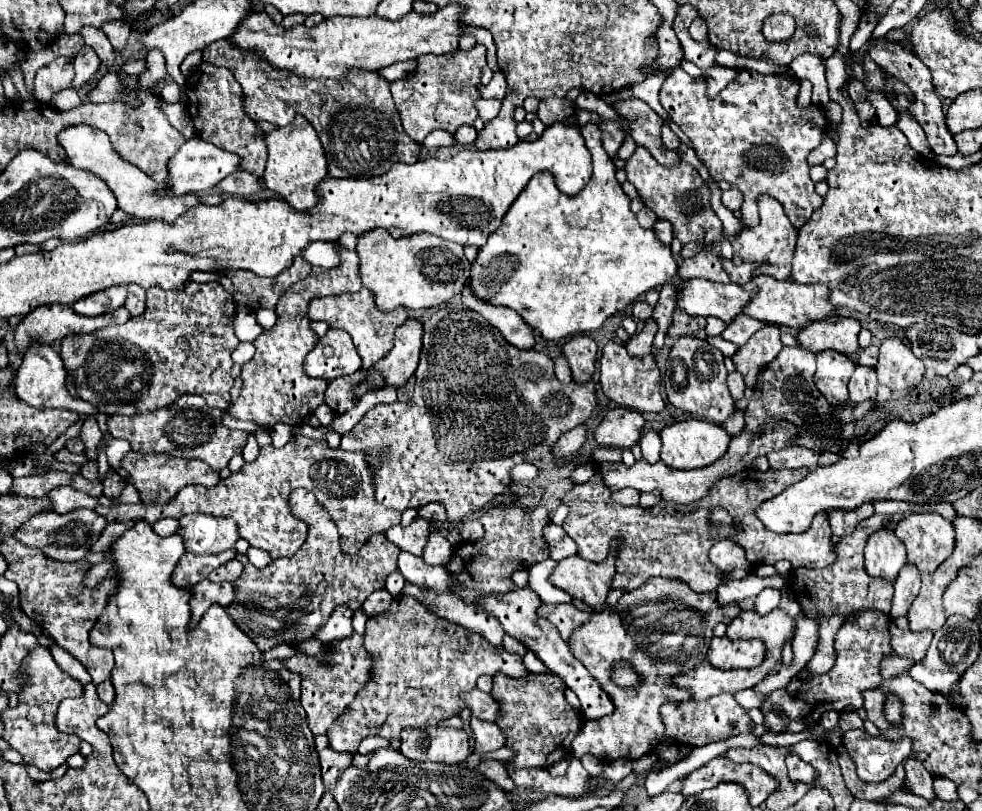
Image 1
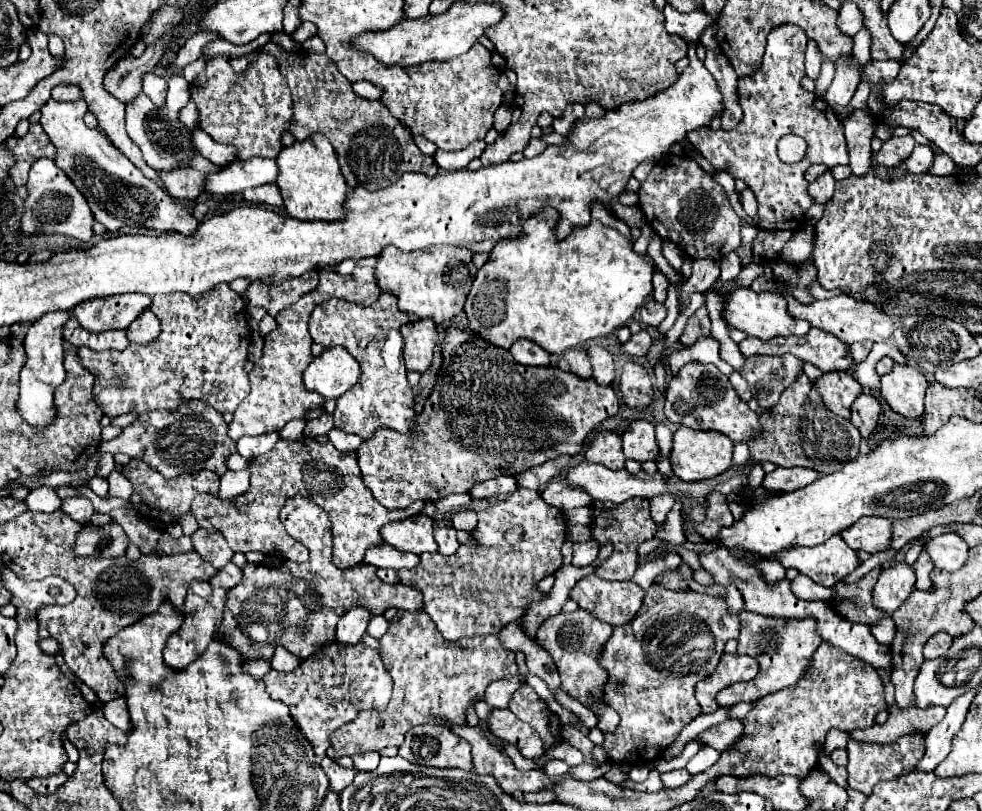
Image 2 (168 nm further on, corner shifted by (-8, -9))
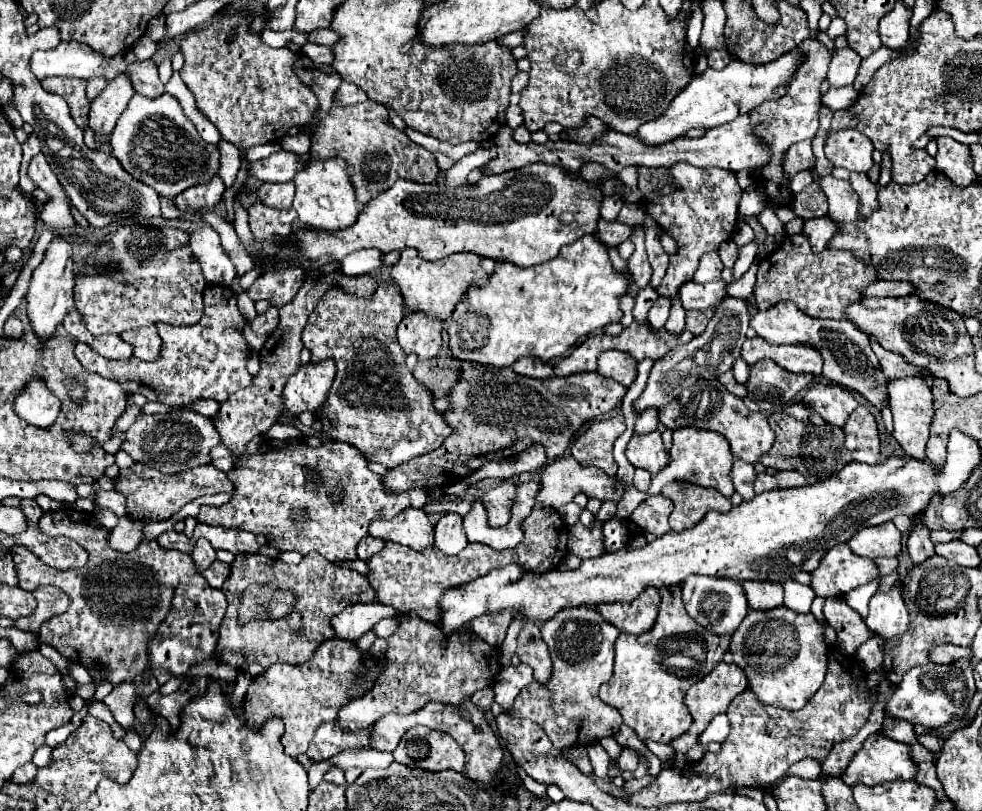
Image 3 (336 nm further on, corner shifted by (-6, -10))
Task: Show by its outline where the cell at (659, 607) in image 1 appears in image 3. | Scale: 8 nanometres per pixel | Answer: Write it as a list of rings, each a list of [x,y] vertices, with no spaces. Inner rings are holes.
[[[675,585],[675,589],[659,589],[659,593],[661,593],[661,607],[659,607],[659,617],[657,617],[657,621],[655,621],[655,627],[653,627],[653,629],[651,629],[651,631],[649,631],[649,633],[643,633],[643,635],[639,635],[639,637],[631,637],[631,635],[625,635],[625,633],[621,633],[621,635],[619,635],[619,639],[617,639],[617,643],[615,643],[615,673],[613,673],[613,677],[611,677],[611,679],[609,679],[609,681],[607,681],[607,683],[605,683],[605,685],[603,685],[603,687],[601,687],[601,691],[599,691],[599,697],[601,697],[601,701],[603,701],[603,703],[609,703],[609,705],[613,705],[613,707],[617,707],[617,709],[619,709],[619,713],[621,713],[621,715],[623,715],[623,721],[625,721],[625,725],[629,725],[629,727],[631,727],[631,729],[633,729],[633,731],[635,731],[635,733],[637,733],[637,735],[639,735],[639,739],[655,739],[655,741],[659,741],[659,743],[669,743],[669,741],[671,741],[671,739],[675,739],[675,737],[679,737],[679,735],[683,735],[683,733],[685,733],[685,731],[687,731],[687,729],[689,729],[689,725],[691,725],[691,715],[689,715],[689,713],[687,713],[687,707],[685,707],[685,705],[683,705],[683,697],[685,697],[685,691],[687,691],[687,689],[689,689],[689,687],[691,687],[691,685],[693,685],[693,683],[695,683],[695,681],[699,681],[699,679],[703,679],[703,677],[705,677],[705,675],[707,675],[707,673],[711,673],[711,671],[713,671],[713,669],[715,669],[715,665],[717,665],[717,663],[721,663],[721,661],[723,661],[723,655],[725,655],[725,653],[727,653],[727,651],[729,651],[729,641],[731,641],[731,637],[729,637],[729,635],[723,635],[723,637],[711,637],[711,633],[707,633],[707,629],[703,629],[703,627],[701,627],[701,625],[695,625],[695,621],[691,621],[691,617],[687,617],[687,611],[685,611],[685,609],[683,609],[683,603],[681,603],[681,587],[677,587],[677,585]],[[671,639],[685,639],[685,641],[687,641],[687,643],[683,643],[683,645],[681,645],[681,647],[679,647],[679,649],[675,649],[675,651],[673,651],[673,649],[671,649]]]

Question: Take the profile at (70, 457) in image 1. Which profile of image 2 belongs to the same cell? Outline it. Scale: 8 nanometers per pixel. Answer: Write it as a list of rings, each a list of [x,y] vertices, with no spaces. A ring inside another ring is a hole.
[[[113,470],[107,480],[109,480],[109,496],[119,496],[119,498],[127,498],[129,500],[133,488],[131,488],[131,482],[121,472]]]

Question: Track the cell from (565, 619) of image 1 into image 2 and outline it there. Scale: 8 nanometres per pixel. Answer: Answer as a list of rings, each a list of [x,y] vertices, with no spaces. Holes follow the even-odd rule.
[[[585,610],[561,612],[557,616],[551,616],[537,630],[539,644],[553,656],[553,662],[559,668],[563,690],[567,690],[573,698],[581,700],[583,704],[585,704],[589,692],[593,692],[593,696],[601,698],[601,692],[603,692],[603,686],[607,680],[607,672],[599,666],[597,654],[603,648],[603,644],[607,642],[607,638],[611,636],[611,632],[613,632],[611,624],[605,624],[605,622],[593,618]]]

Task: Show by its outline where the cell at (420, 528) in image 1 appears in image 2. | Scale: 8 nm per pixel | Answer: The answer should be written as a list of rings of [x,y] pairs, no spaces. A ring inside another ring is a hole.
[[[417,514],[397,524],[387,524],[381,528],[383,540],[397,550],[423,554],[435,552],[437,542],[433,540],[433,520],[425,514]]]

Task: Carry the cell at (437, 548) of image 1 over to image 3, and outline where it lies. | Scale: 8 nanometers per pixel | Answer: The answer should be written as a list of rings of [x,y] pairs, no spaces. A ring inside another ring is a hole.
[[[445,513],[435,525],[435,545],[449,553],[455,555],[467,545],[467,537],[461,525],[463,517],[459,513]]]

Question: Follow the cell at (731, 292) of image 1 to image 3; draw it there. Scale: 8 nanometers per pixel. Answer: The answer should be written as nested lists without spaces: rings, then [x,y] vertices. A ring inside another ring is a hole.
[[[781,301],[769,311],[757,311],[751,319],[751,327],[763,337],[769,345],[811,345],[823,357],[823,377],[841,387],[861,393],[875,409],[881,411],[887,405],[887,383],[877,355],[869,345],[869,337],[855,327],[851,321],[835,319],[817,319],[803,313],[793,301]]]

